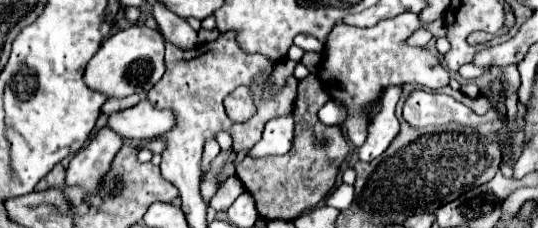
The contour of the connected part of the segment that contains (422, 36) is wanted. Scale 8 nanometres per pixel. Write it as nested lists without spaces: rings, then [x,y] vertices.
[[[418,29],[415,31],[408,39],[407,43],[410,46],[423,47],[428,44],[430,39],[432,39],[433,35],[430,31],[426,31],[426,29]]]

